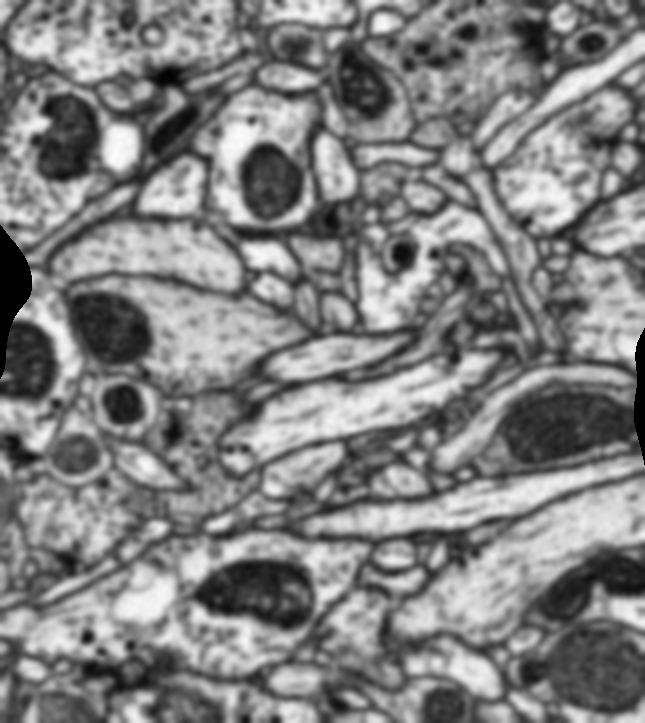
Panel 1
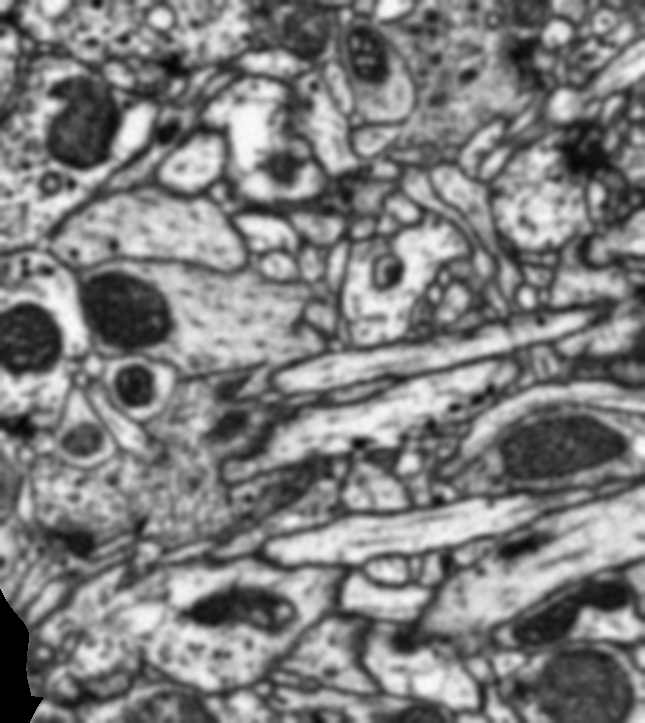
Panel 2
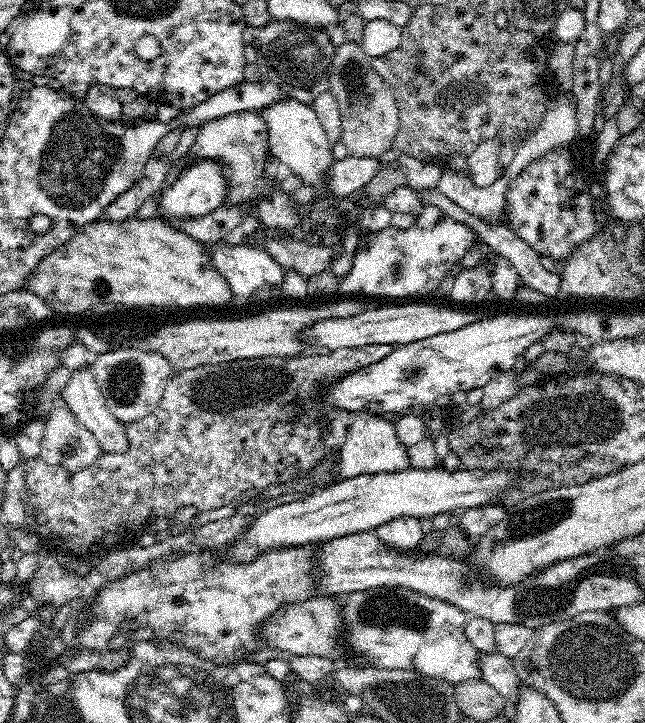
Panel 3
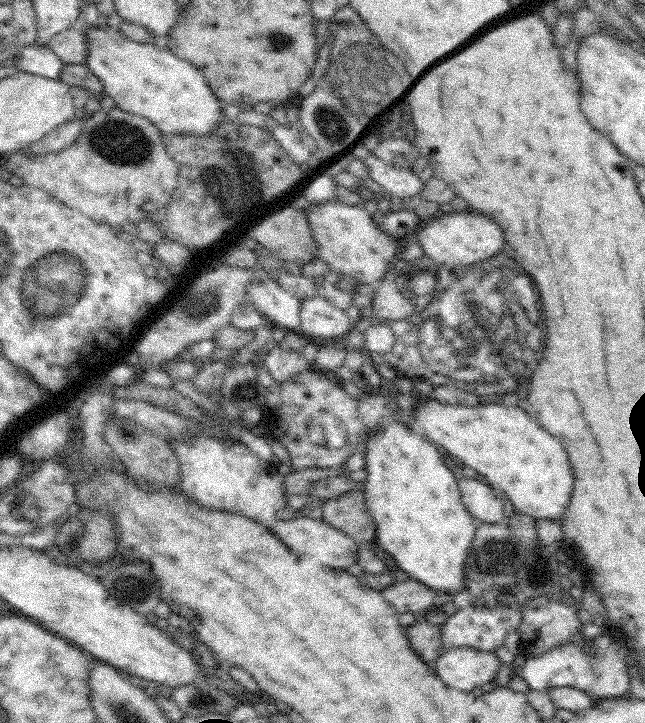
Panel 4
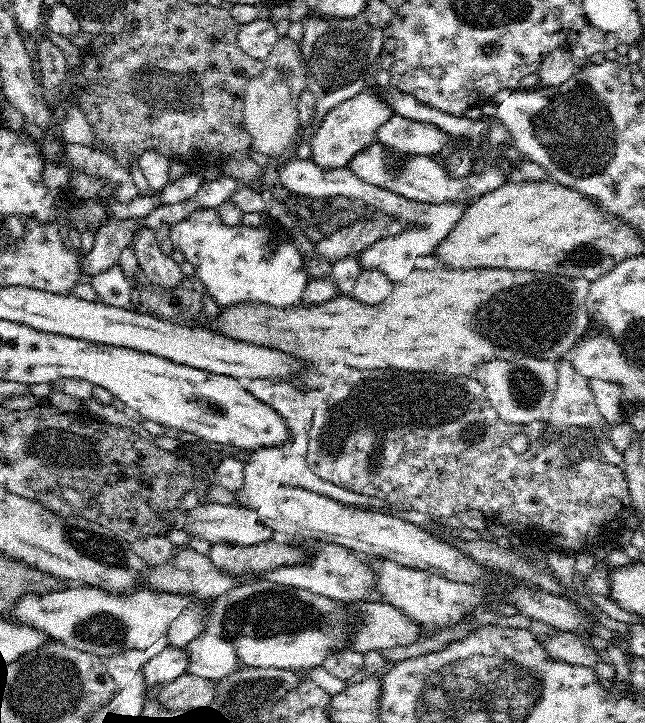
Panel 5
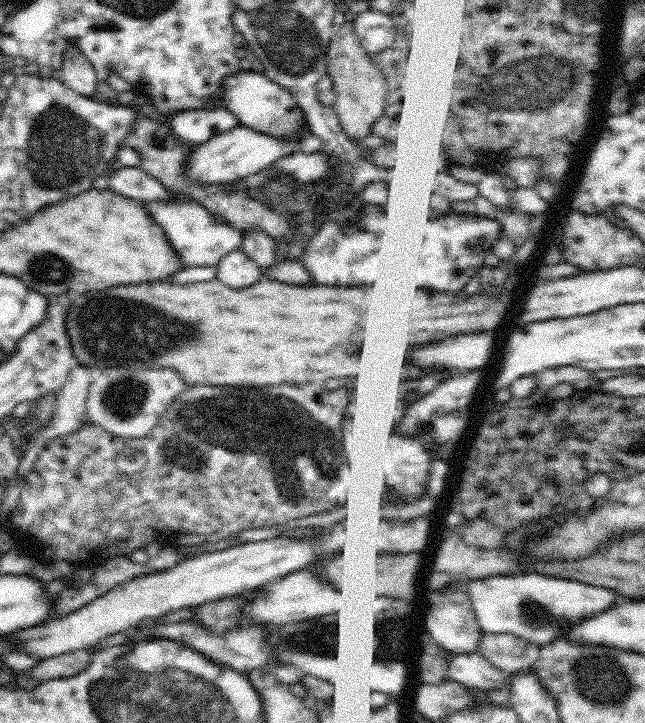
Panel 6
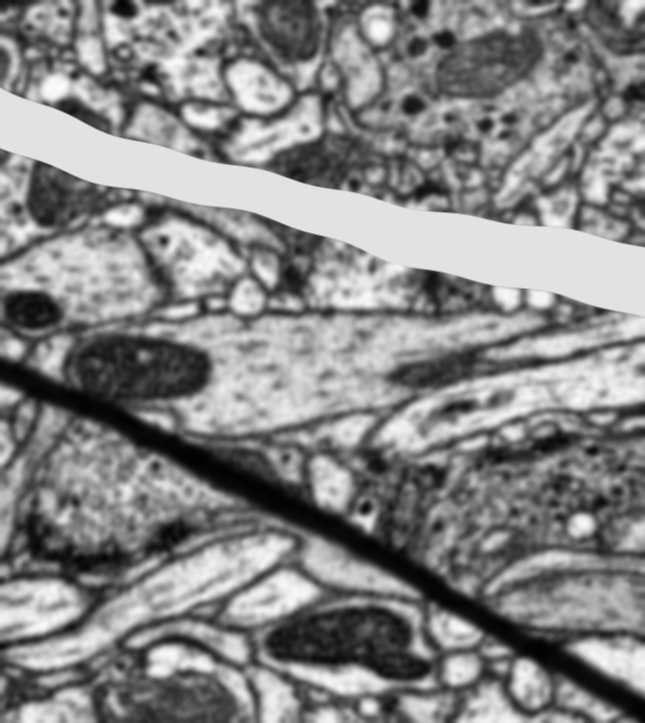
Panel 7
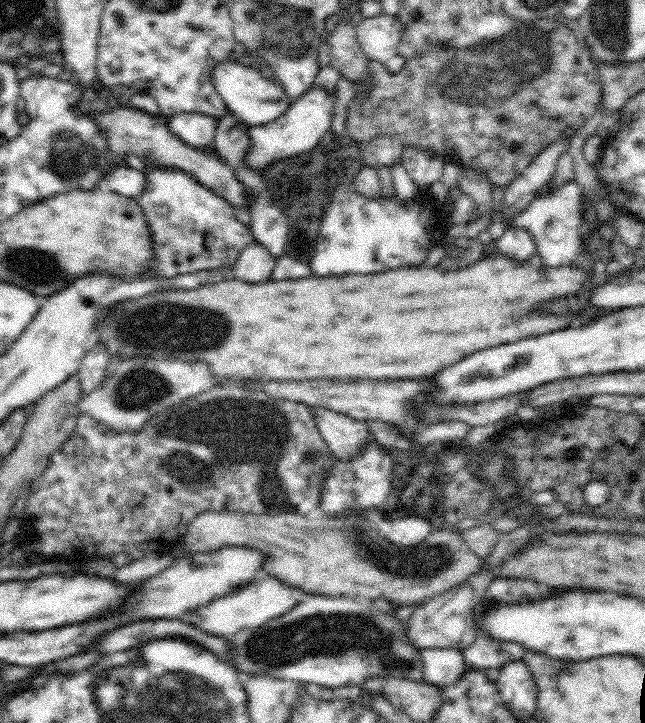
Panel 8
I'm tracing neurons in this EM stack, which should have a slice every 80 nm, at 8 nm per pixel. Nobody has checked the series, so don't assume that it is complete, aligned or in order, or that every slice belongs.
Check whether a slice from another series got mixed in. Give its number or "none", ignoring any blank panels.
4

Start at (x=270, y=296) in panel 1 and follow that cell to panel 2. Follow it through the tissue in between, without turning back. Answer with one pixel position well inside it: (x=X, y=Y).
(x=278, y=266)

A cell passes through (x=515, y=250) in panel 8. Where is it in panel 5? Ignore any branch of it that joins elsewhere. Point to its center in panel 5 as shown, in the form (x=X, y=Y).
(x=112, y=285)

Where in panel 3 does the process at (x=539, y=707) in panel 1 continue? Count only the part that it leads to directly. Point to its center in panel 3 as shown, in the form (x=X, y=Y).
(x=495, y=670)

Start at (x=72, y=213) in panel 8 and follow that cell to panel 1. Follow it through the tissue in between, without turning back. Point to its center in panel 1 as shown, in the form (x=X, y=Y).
(x=187, y=250)

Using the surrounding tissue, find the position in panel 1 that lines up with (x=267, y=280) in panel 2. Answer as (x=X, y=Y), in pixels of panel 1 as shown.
(x=257, y=298)

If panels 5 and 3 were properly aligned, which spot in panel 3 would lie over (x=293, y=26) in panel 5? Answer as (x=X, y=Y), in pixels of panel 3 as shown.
(x=343, y=25)

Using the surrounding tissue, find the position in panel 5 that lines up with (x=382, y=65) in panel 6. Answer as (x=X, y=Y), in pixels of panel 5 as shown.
(x=251, y=75)

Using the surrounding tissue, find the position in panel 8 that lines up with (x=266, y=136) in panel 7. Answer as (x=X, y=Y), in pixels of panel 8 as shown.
(x=265, y=146)

